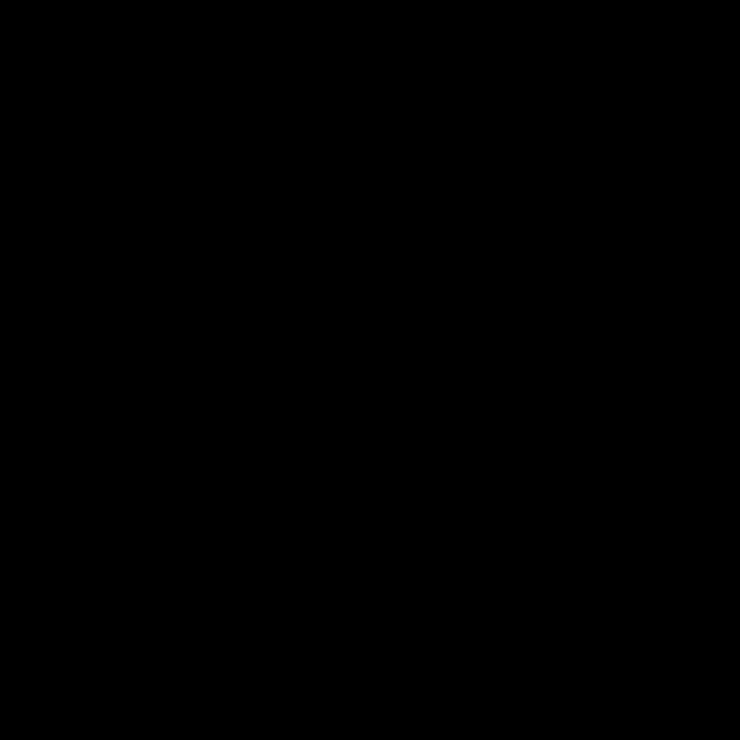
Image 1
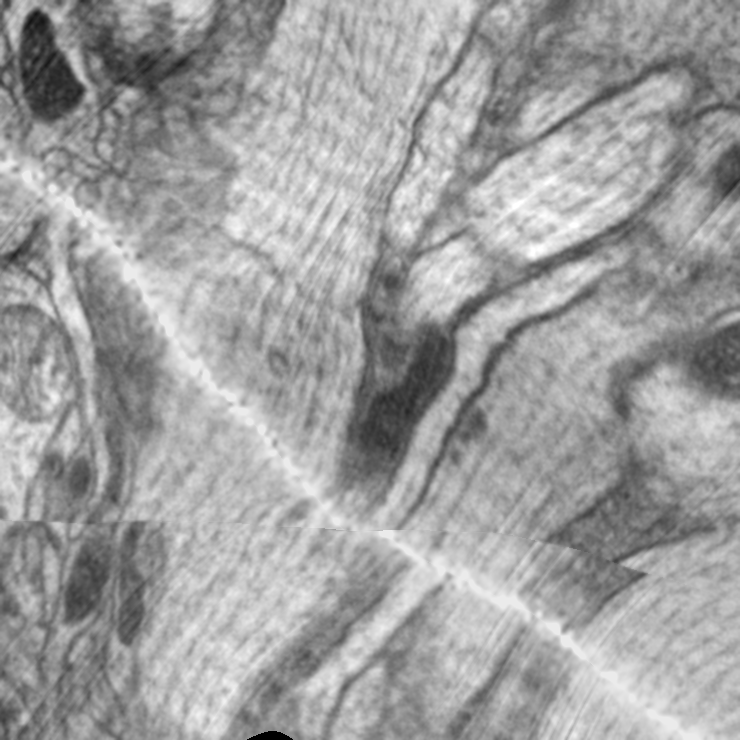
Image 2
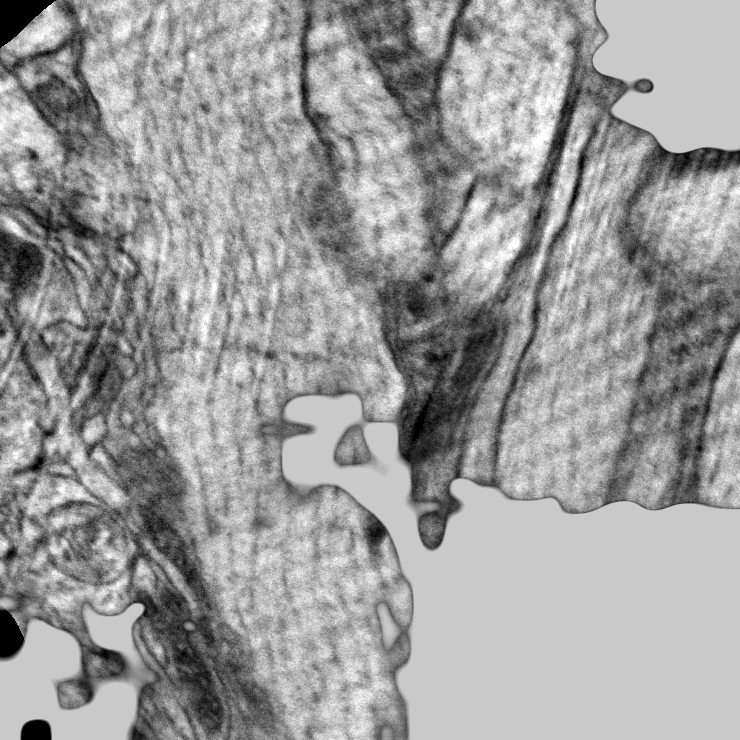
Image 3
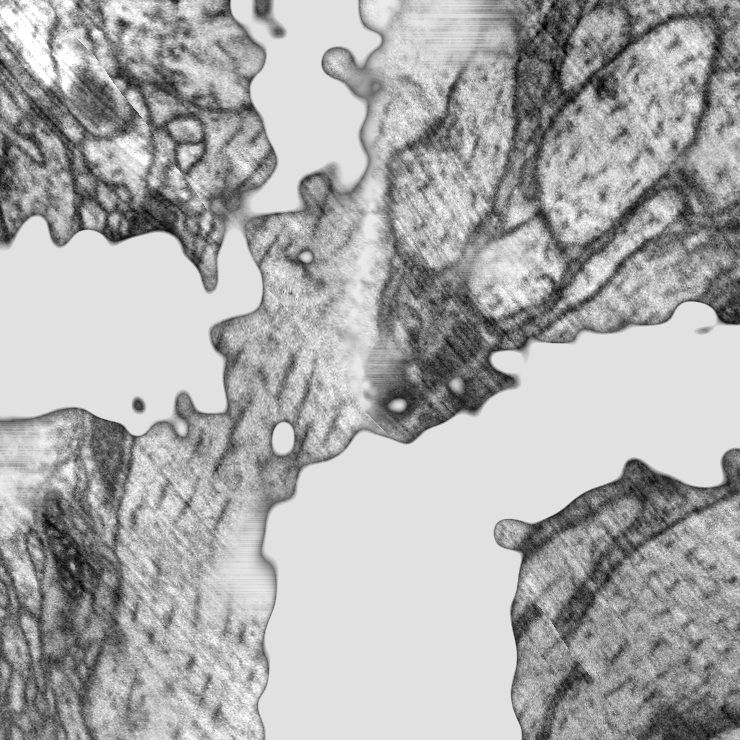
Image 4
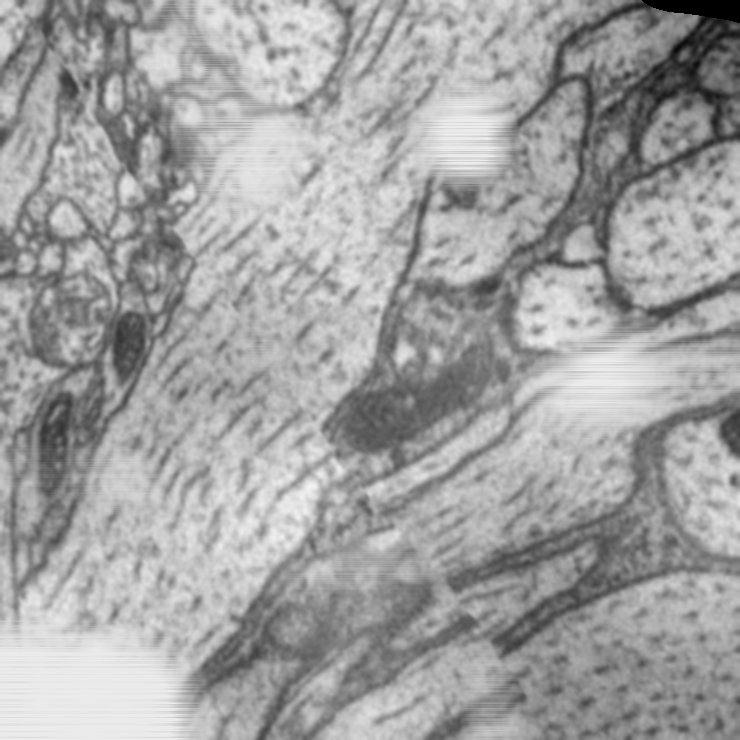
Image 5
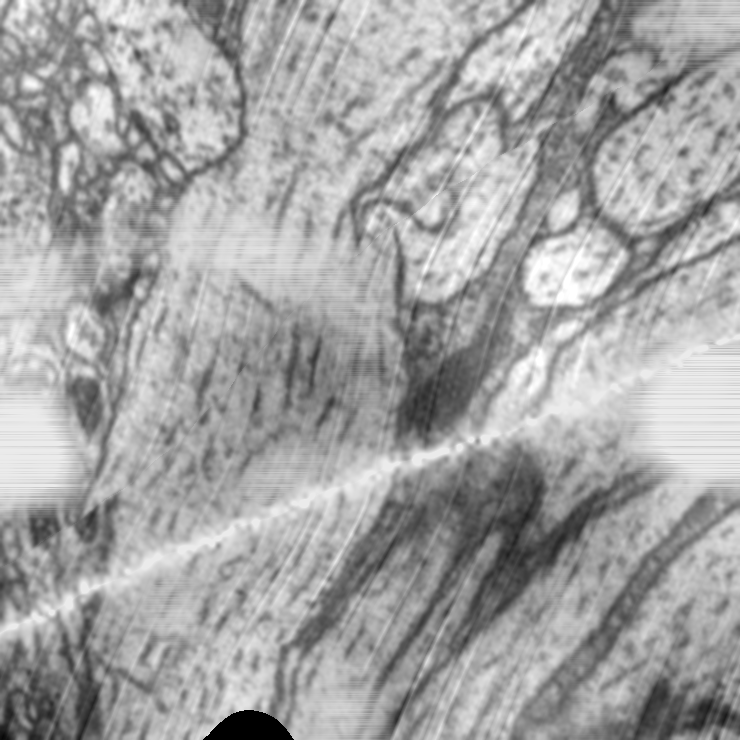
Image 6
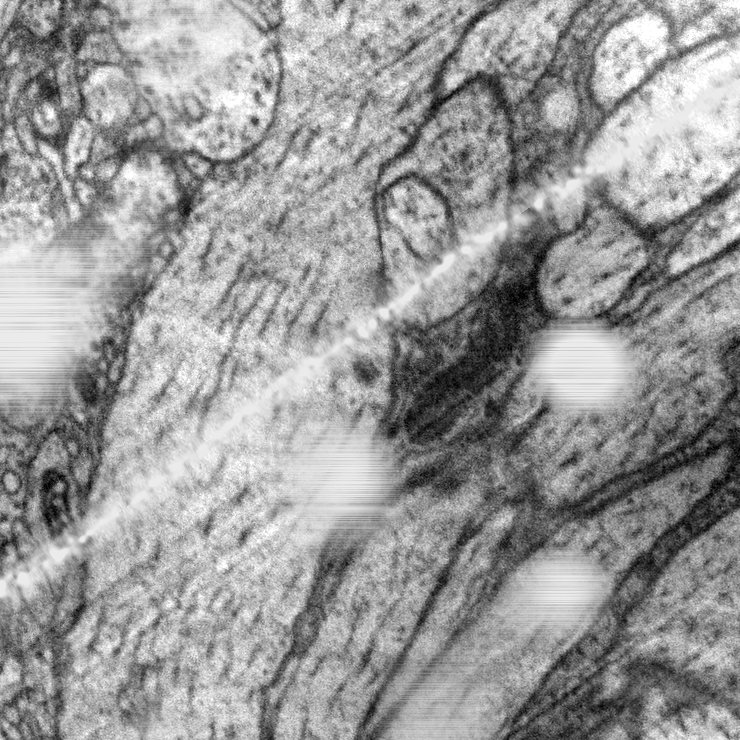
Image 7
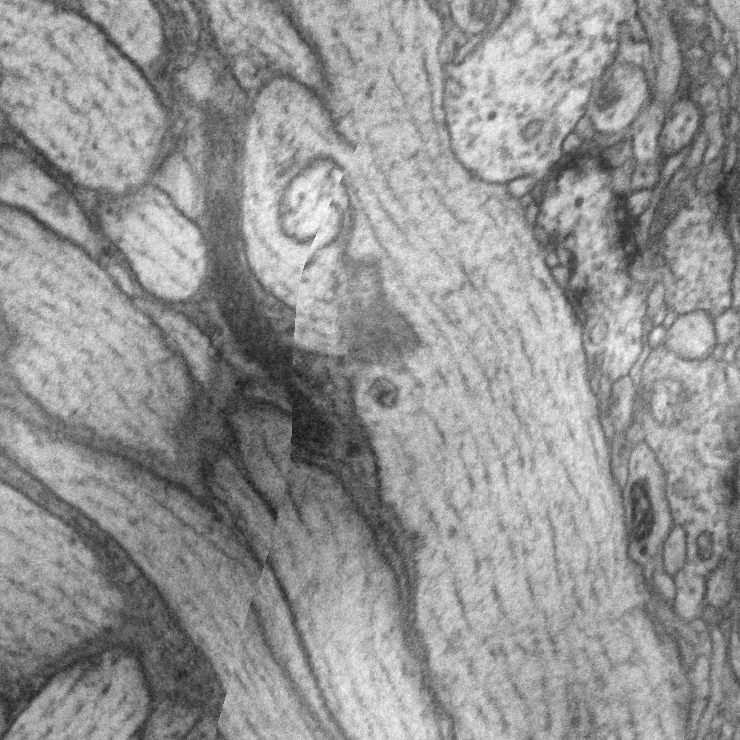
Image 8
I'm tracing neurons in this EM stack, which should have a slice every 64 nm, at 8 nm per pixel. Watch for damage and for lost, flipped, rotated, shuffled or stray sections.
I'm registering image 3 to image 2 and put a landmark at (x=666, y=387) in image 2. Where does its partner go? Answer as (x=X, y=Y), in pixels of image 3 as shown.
(x=650, y=202)

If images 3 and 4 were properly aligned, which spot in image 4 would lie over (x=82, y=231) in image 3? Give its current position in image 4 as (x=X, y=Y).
(x=161, y=84)

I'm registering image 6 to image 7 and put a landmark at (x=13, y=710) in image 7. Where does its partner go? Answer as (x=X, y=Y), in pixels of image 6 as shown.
(x=28, y=693)

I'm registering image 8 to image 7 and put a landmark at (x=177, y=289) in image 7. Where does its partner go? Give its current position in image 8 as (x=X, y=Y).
(x=543, y=299)

